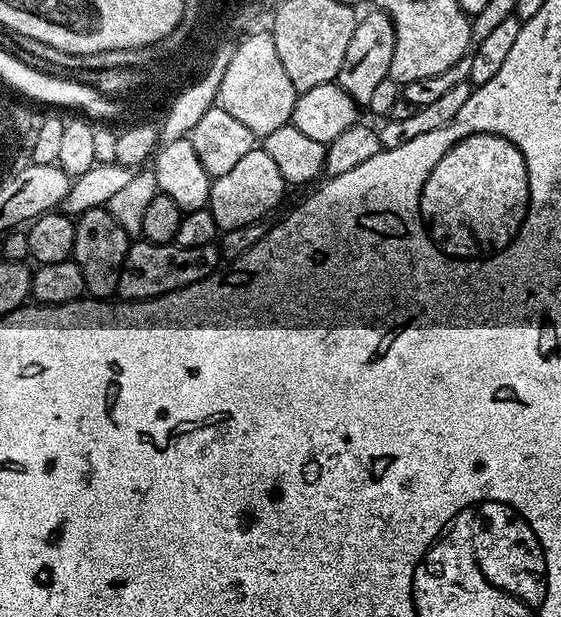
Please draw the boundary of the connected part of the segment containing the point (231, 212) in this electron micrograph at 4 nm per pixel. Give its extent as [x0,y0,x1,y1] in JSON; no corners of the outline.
[208,146,286,232]

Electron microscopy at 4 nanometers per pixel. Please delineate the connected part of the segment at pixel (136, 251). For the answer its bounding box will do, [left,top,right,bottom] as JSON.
[116,238,221,302]

